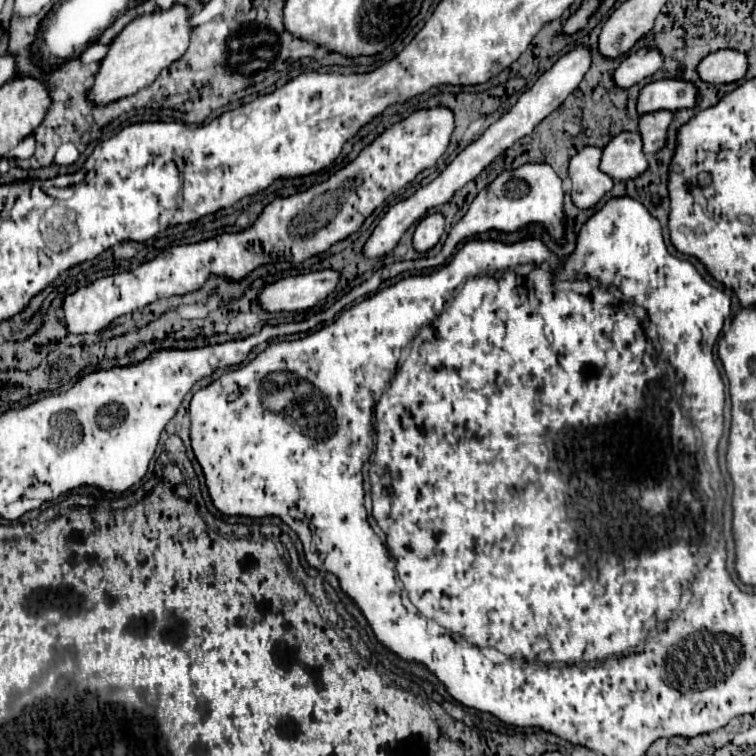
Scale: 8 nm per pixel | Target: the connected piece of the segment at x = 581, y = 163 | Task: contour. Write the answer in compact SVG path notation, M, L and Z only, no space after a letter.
M588 146L570 160L568 174L572 180L572 200L578 208L596 206L602 200L602 196L614 186L612 178L598 168L600 158L602 150Z

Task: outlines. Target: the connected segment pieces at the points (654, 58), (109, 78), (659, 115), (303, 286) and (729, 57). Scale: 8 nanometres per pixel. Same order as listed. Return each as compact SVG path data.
M640 48L638 52L624 58L624 62L614 72L614 82L620 88L630 88L630 86L642 82L644 78L652 76L654 72L658 72L662 68L662 64L664 64L664 58L662 58L660 50Z
M174 4L170 10L152 12L132 20L110 44L108 54L100 62L100 68L94 76L94 84L88 90L86 98L96 106L108 106L120 98L132 96L138 90L150 86L158 74L176 62L186 50L190 42L190 26L188 12Z
M658 110L652 114L644 114L640 118L640 134L644 142L644 150L648 156L656 154L666 146L668 140L668 128L674 120L674 114L670 110Z
M318 270L310 274L290 276L270 284L260 294L260 304L268 312L280 310L306 310L322 302L340 282L340 272Z
M718 50L714 54L708 54L698 66L700 78L710 84L738 82L746 76L746 72L748 58L744 52L738 50Z

